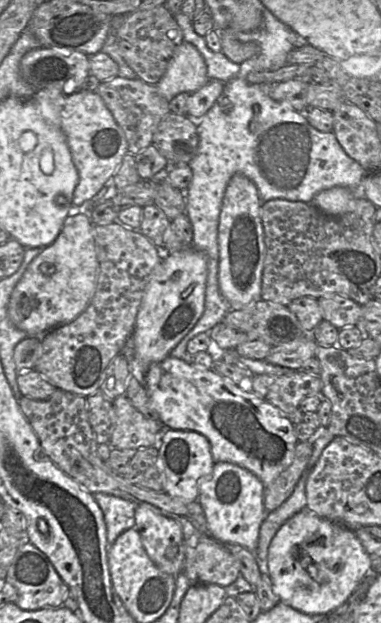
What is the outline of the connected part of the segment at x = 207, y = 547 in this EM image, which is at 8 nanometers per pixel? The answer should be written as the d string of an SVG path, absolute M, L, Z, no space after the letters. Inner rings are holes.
M209 537L185 540L183 572L192 584L216 584L223 588L234 583L240 574L235 557Z

